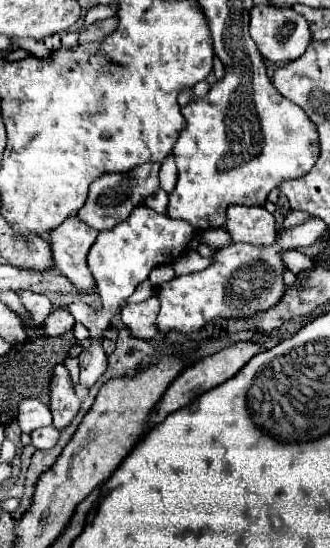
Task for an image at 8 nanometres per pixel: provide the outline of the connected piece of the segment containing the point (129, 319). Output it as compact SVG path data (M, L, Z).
M149 297L137 305L125 305L121 309L121 321L135 339L153 339L157 333L157 299Z

